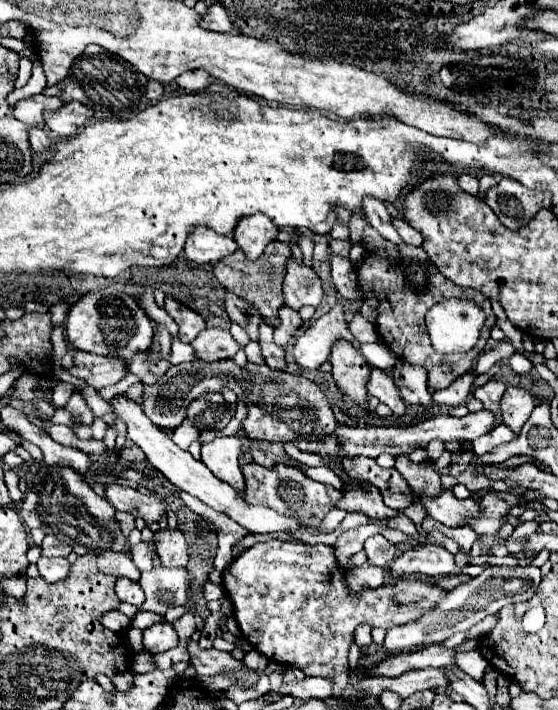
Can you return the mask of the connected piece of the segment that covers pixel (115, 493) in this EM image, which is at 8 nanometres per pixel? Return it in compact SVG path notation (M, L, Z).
M105 484L105 498L115 510L129 512L135 518L143 518L149 524L157 522L167 512L155 496L141 494L139 490L121 484Z

